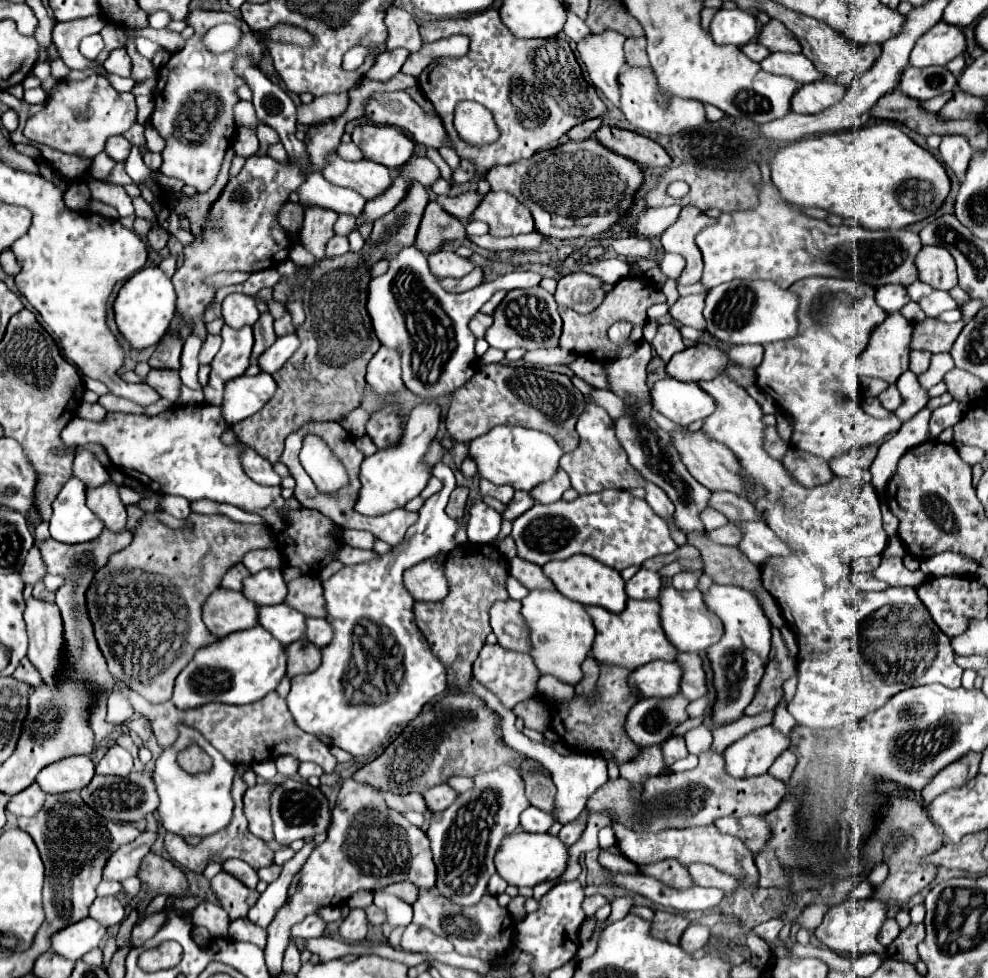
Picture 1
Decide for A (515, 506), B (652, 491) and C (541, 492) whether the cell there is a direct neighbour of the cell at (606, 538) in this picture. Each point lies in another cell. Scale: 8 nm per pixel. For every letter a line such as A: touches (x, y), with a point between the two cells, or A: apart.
A: touches (524, 512)
B: touches (654, 510)
C: touches (548, 503)

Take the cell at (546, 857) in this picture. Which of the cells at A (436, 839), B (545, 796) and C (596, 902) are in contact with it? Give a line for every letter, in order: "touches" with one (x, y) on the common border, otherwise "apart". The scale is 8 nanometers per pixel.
A: touches (498, 850)
B: apart
C: apart

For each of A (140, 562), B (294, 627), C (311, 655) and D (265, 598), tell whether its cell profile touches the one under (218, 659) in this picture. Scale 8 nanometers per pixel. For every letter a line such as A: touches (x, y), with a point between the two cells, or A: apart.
A: touches (187, 663)
B: touches (272, 635)
C: touches (286, 660)
D: apart

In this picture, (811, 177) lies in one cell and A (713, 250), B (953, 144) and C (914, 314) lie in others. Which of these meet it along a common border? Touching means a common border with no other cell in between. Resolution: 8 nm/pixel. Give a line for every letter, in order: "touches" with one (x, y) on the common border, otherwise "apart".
A: touches (882, 229)
B: touches (941, 162)
C: apart

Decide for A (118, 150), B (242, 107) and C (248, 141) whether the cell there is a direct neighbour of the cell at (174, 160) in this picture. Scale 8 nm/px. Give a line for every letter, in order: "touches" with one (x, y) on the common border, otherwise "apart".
A: apart
B: touches (233, 113)
C: touches (233, 136)

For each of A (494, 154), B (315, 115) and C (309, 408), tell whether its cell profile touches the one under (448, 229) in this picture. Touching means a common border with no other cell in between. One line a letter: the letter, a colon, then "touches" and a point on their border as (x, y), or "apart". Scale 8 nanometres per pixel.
A: apart
B: apart
C: touches (420, 222)

